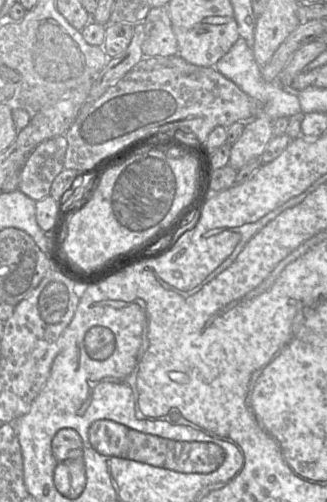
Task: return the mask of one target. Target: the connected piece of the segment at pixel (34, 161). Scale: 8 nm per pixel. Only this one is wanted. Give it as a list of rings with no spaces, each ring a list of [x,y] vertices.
[[[56,136],[39,144],[20,169],[18,189],[34,201],[49,196],[52,182],[64,169],[66,149],[65,136]]]

